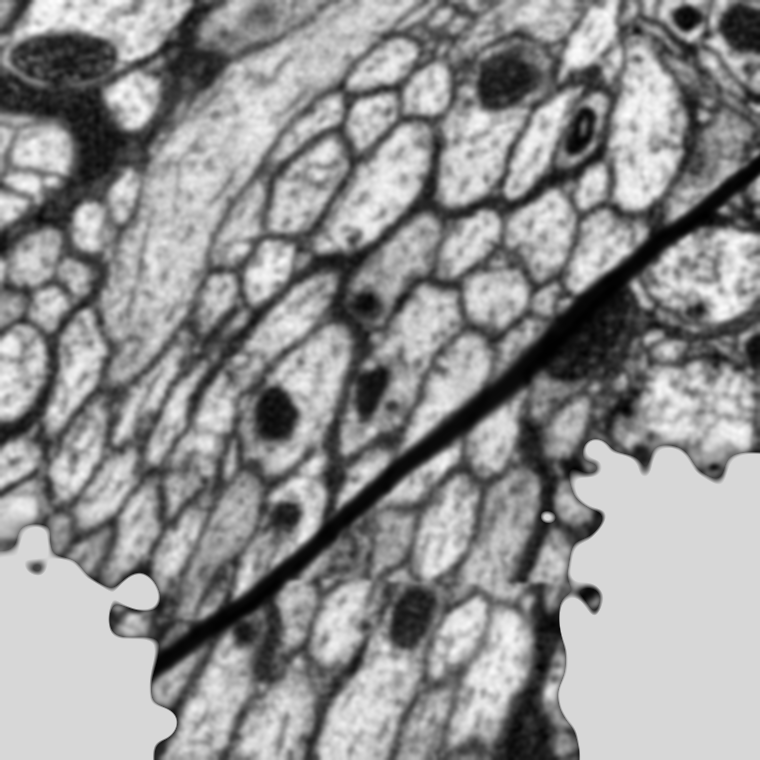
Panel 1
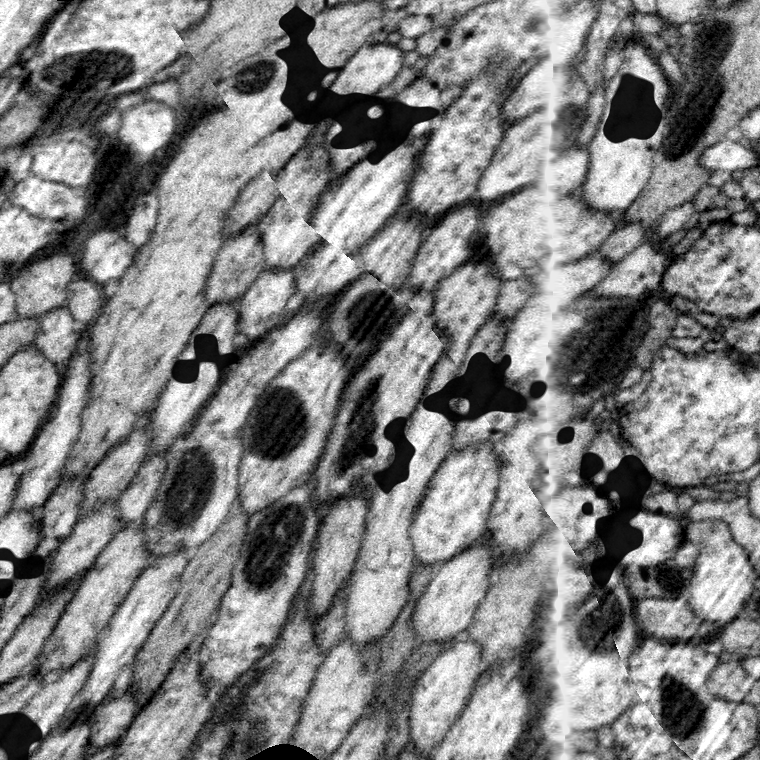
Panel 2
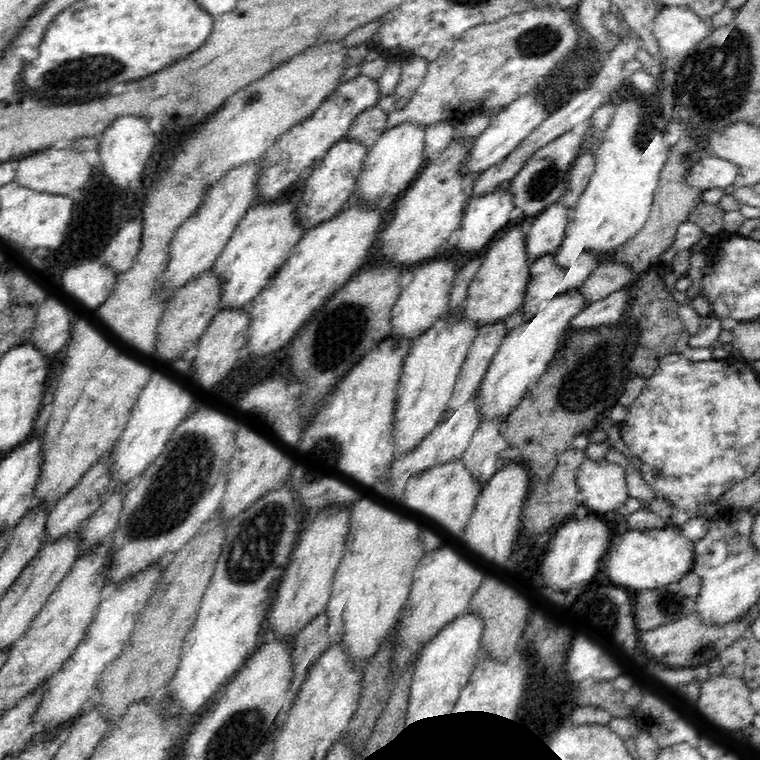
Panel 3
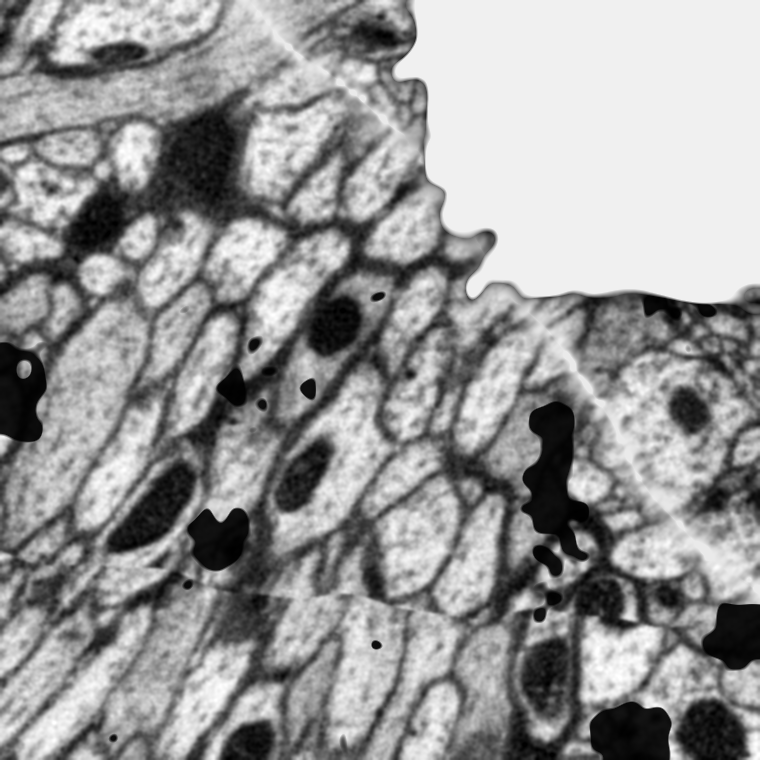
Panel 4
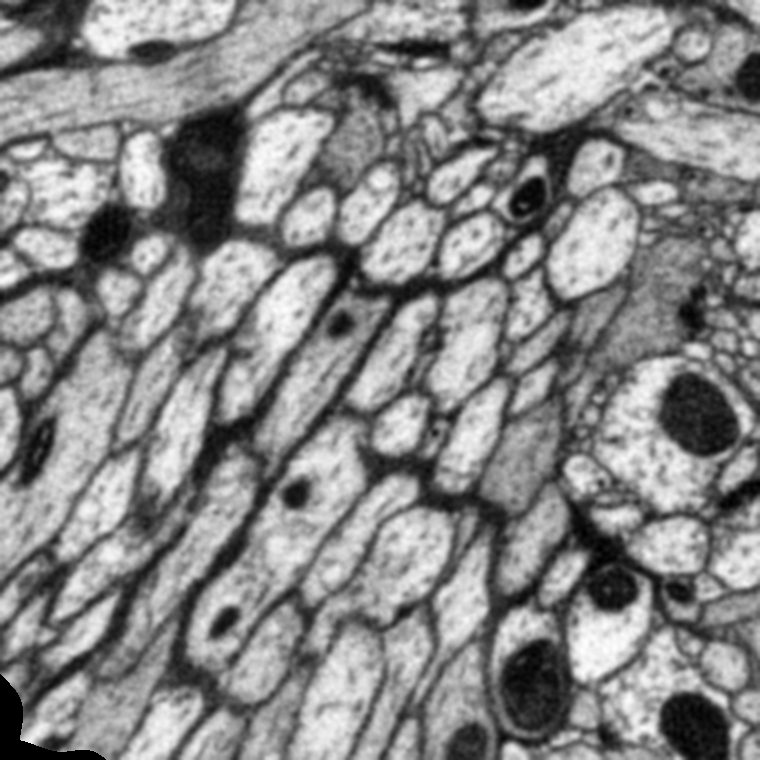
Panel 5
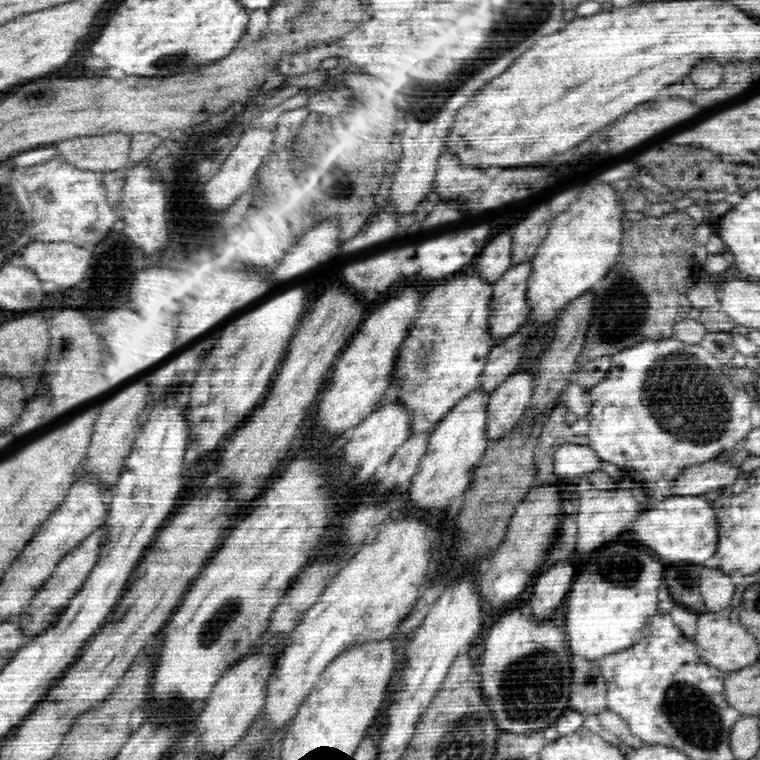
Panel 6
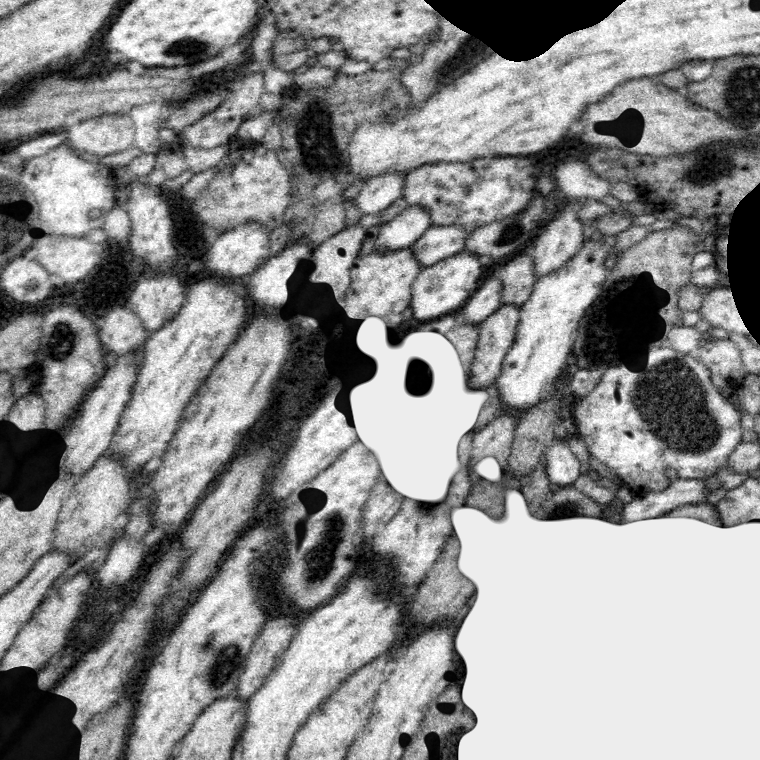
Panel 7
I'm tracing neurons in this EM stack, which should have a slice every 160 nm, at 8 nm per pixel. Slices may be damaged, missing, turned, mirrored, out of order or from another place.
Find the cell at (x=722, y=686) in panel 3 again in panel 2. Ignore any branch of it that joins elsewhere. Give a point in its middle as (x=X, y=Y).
(x=729, y=681)

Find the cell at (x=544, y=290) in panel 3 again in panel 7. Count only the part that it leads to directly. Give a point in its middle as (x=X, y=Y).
(x=497, y=334)

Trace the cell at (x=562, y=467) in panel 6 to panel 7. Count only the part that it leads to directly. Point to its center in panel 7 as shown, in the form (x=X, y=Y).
(x=562, y=466)

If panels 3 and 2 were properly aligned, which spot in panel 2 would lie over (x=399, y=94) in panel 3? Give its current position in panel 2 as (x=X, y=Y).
(x=405, y=73)

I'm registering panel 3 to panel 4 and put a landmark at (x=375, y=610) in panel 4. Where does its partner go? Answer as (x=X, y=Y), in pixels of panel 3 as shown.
(x=376, y=579)

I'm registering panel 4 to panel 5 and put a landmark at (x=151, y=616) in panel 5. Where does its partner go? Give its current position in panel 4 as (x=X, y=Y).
(x=167, y=622)

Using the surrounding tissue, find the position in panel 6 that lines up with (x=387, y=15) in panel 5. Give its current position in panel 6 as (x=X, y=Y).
(x=390, y=33)

